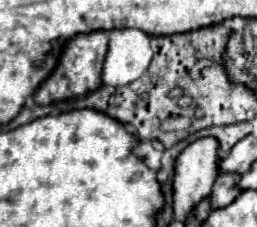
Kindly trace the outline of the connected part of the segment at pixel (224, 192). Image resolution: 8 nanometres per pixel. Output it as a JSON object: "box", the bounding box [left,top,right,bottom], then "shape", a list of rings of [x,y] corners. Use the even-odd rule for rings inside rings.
{"box":[212,174,240,206],"shape":[[[218,174],[214,188],[212,188],[212,206],[228,206],[228,202],[232,202],[232,198],[236,198],[236,194],[240,194],[240,190],[234,188],[234,184],[240,180],[238,174]]]}

